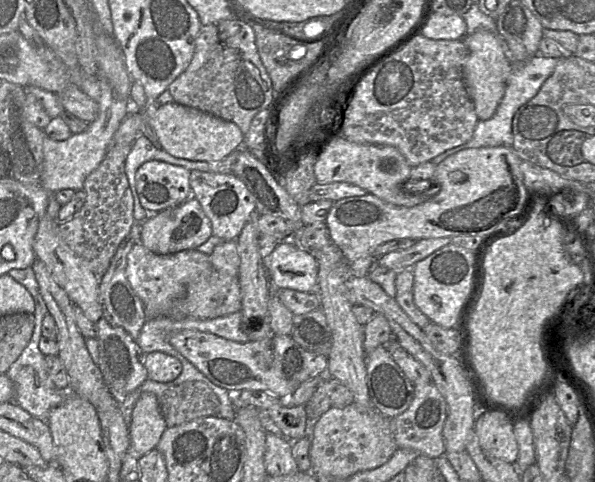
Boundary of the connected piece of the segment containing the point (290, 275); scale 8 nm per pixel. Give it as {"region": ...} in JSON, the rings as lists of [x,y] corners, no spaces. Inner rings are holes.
{"region":[[[291,241],[280,242],[273,252],[263,258],[270,282],[275,288],[287,288],[301,292],[314,292],[318,284],[318,261],[309,253],[297,248]]]}

